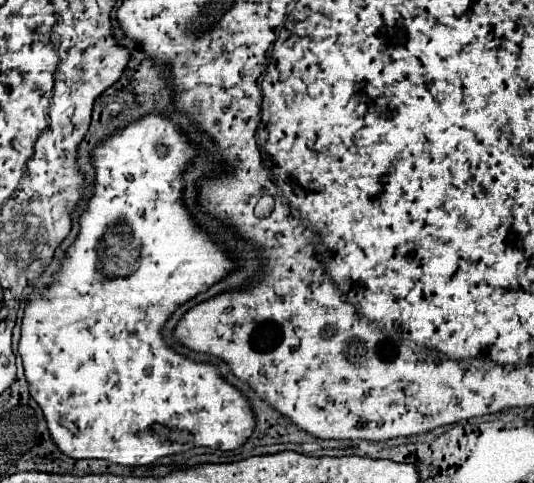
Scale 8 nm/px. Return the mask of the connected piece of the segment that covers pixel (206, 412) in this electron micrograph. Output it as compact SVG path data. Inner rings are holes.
M151 113L147 117L143 117L141 121L125 127L121 133L115 133L115 135L107 137L107 141L101 143L93 151L93 165L95 165L95 173L97 173L95 175L95 195L91 197L87 211L79 219L81 231L77 235L77 239L75 239L75 243L67 251L67 259L63 261L61 273L57 275L53 285L47 291L43 291L41 295L39 295L39 291L33 291L33 293L27 295L29 303L25 307L23 327L21 327L21 341L19 341L19 355L23 359L25 377L29 381L31 397L39 403L39 407L45 413L47 427L49 427L49 433L51 433L55 445L65 455L69 455L73 459L105 459L105 461L111 461L111 463L117 463L117 465L137 467L137 465L149 465L149 463L157 461L159 457L181 453L181 451L187 451L187 449L197 447L197 445L205 445L205 447L221 449L221 451L231 451L231 449L237 449L239 445L243 445L245 439L253 433L255 419L253 419L253 411L251 411L247 399L235 387L231 387L227 381L221 379L215 365L193 363L193 361L185 359L183 355L169 349L163 343L163 337L159 333L163 323L167 321L167 317L181 303L185 303L191 297L195 297L197 293L205 291L209 285L219 281L225 273L229 273L235 267L235 263L225 255L225 251L219 249L211 239L207 239L207 235L203 235L197 229L197 225L189 219L189 211L183 209L183 203L181 203L181 191L183 191L181 173L185 171L185 165L187 165L187 161L191 157L195 157L195 149L189 147L187 139L179 131L179 127L175 123L171 123L171 121L167 121L167 119L161 119L161 117L151 115ZM117 223L125 223L129 227L129 231L131 231L131 237L141 243L141 255L139 255L137 269L127 277L107 277L103 273L103 269L99 267L99 243L101 243L103 235L107 233L107 229L111 225L117 225Z

